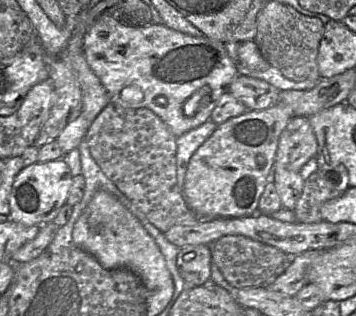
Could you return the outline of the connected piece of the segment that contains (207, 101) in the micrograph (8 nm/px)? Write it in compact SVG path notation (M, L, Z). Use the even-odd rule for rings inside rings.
M102 16L98 18L94 24L88 29L85 33L83 40L83 54L86 59L86 62L93 73L99 78L102 85L106 89L109 95L109 102L118 105L123 108L129 109L138 109L138 108L147 108L151 110L156 116L158 116L169 128L169 130L173 133L173 135L177 138L184 133L195 129L208 120L210 120L211 113L215 108L217 101L219 98L228 91L229 85L232 81L239 75L237 69L227 54L227 51L224 48L224 44L219 41L211 40L207 37L193 37L175 30L172 30L166 27L163 24L151 24L149 26L129 26L125 25L118 20L116 20L112 16ZM203 90L207 91L207 95L203 97L202 106L199 107L199 110L195 113L194 116L188 117L183 113L184 104L187 100L189 100L193 94L196 92Z

